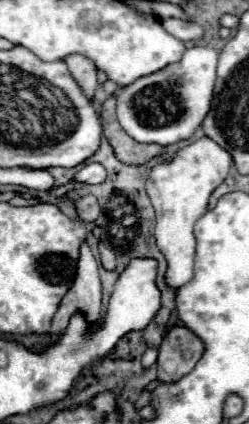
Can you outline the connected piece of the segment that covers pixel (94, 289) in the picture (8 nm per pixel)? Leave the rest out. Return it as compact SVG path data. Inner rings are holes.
M87 244L81 246L81 258L77 264L77 276L71 290L61 300L61 306L51 324L51 336L59 338L73 314L83 314L87 324L95 324L101 316L101 280L97 262Z

